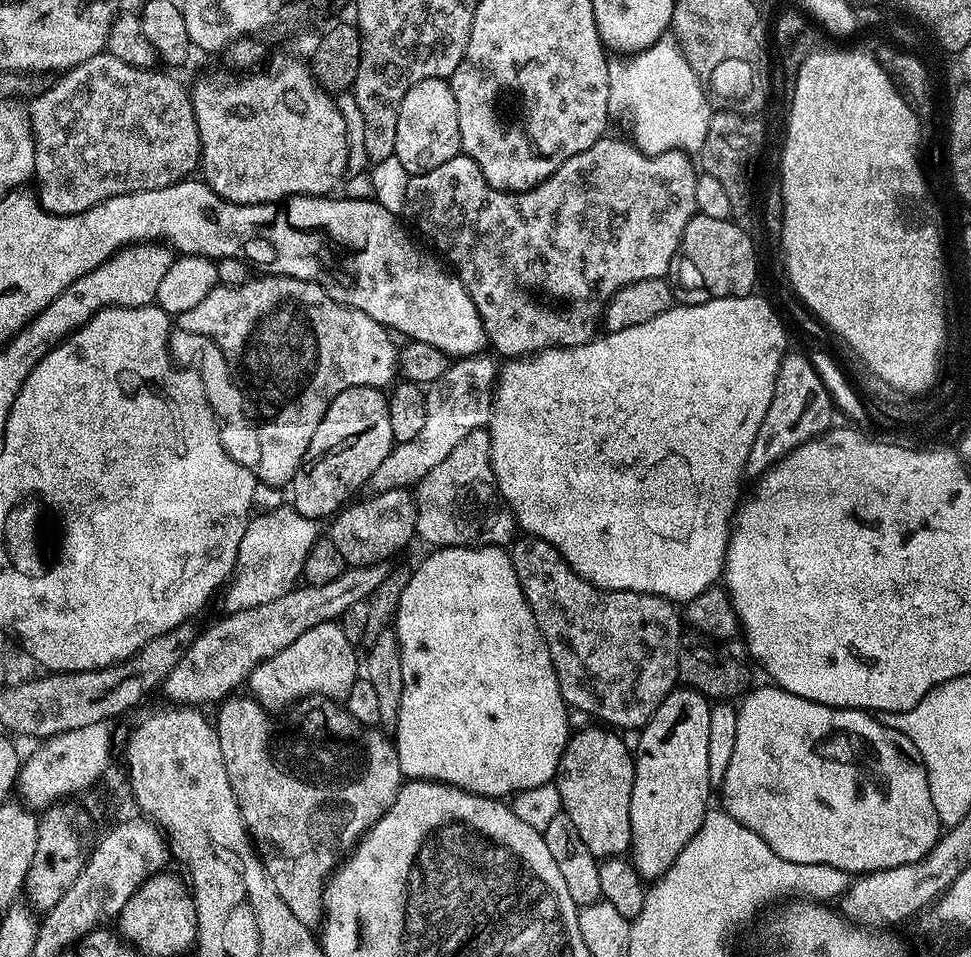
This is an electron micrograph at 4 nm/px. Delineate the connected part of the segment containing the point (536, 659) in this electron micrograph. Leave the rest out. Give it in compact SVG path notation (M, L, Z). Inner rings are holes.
M500 546L436 548L429 552L432 553L417 568L411 569L412 577L410 582L406 582L406 590L402 590L402 602L398 602L394 621L402 658L402 702L394 729L394 743L401 773L414 780L435 780L438 784L451 784L453 788L473 792L476 796L493 798L508 798L521 788L553 783L560 765L560 755L568 744L570 709L562 698L550 650L538 630L538 622L534 622L534 614L530 614L530 606L524 600L522 586L518 586L518 574L514 574L511 555Z

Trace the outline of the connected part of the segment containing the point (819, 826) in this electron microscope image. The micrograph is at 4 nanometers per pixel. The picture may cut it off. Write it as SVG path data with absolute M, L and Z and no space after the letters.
M775 686L767 687L753 687L739 701L732 753L728 765L724 768L724 781L718 786L718 792L724 799L723 811L728 812L730 818L734 818L742 826L746 826L746 830L754 830L754 834L758 834L758 838L762 838L762 842L766 842L766 846L770 846L770 850L778 854L778 858L786 858L786 862L821 864L834 866L849 874L867 874L880 872L883 868L917 864L919 860L923 860L940 839L942 825L938 818L938 810L934 810L934 802L930 799L930 782L914 742L910 742L906 734L902 734L896 728L889 728L883 719L863 708L835 708L806 698L798 698L798 694L790 694Z

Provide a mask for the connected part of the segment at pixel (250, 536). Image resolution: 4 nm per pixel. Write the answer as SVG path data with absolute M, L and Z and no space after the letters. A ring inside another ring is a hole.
M291 504L253 515L239 543L232 576L244 576L244 568L272 568L272 572L264 572L264 576L276 576L276 580L280 580L280 593L284 595L303 575L305 559L318 539L316 528L317 521L298 513Z

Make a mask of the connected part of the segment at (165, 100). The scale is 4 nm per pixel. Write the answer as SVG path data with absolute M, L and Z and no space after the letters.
M106 50L99 56L90 58L85 64L79 64L76 68L69 68L59 77L57 84L52 84L36 101L32 108L27 109L28 118L32 125L32 141L36 144L36 171L35 179L40 179L40 192L38 199L40 207L56 216L69 216L90 210L95 204L106 202L115 196L121 196L127 192L145 192L155 188L164 188L168 184L178 184L181 180L191 177L192 171L197 171L200 162L200 135L196 125L196 115L192 109L192 97L187 87L183 88L172 75L164 70L150 68L135 68L122 58L114 58Z

